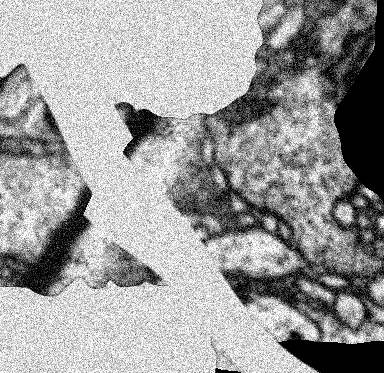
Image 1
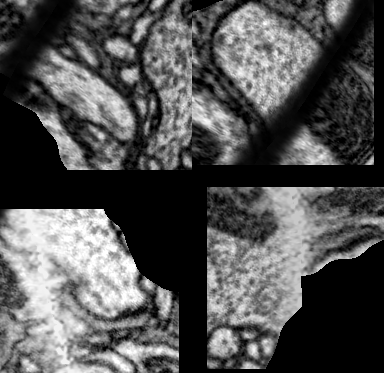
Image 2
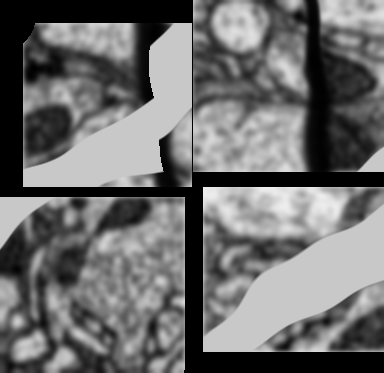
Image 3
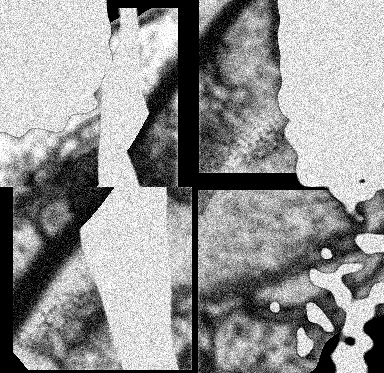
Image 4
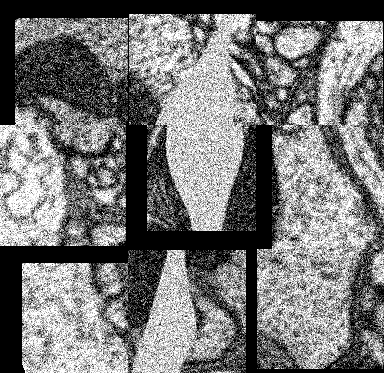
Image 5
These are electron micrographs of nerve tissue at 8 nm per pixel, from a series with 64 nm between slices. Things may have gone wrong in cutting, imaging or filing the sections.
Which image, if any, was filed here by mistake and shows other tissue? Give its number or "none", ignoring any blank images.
none

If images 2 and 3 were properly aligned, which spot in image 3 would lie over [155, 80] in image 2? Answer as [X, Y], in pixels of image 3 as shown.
[88, 306]

